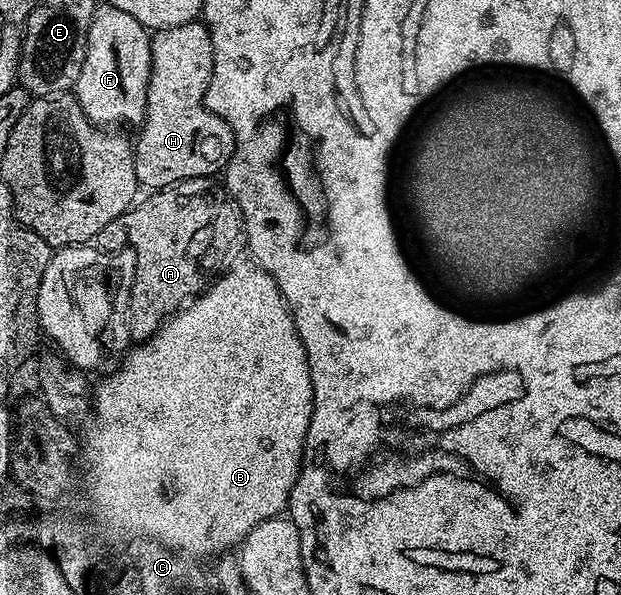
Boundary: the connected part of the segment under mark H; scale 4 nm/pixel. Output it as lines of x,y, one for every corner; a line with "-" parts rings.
198,20
196,22
188,22
187,24
183,24
182,26
176,26
175,28
167,28
166,30
156,31
152,35
151,38
151,80
147,86
147,108
145,109
145,121
140,123
139,131
141,130
141,135
138,136
137,142
135,138
135,149
133,152
133,163
135,164
135,176
137,177
138,183
142,187
149,186
148,189
150,191
161,190
164,186
173,186
176,182
182,182
183,180
191,180
192,178
204,178
208,179
210,177
209,174
217,174
220,175
222,171
224,171
225,167
229,165
229,161
231,160
231,156
233,155
233,129
228,126
225,121
223,121
214,110
209,110
205,106
205,93
207,92
207,88
209,87
209,81
211,80
211,76
213,75
213,45
211,44
211,36
209,35
209,30
205,27
204,21

